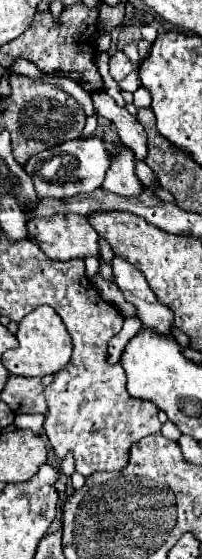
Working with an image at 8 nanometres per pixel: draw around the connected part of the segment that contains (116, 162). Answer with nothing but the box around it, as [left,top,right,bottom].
[102,145,142,197]

